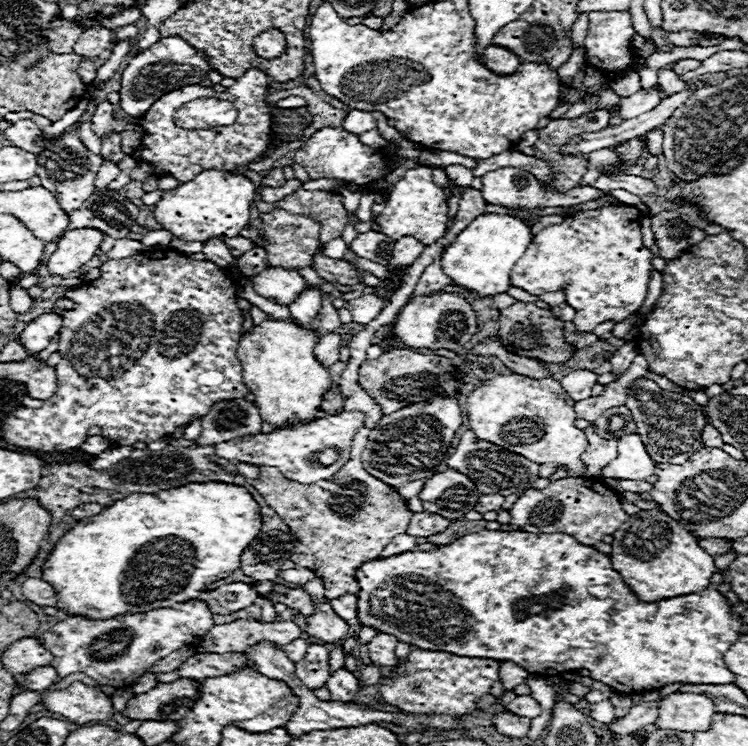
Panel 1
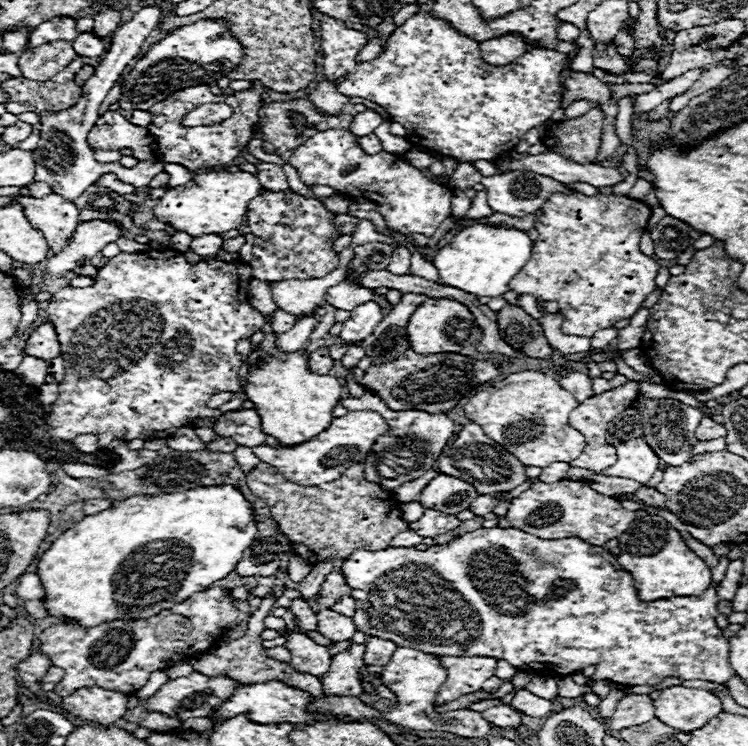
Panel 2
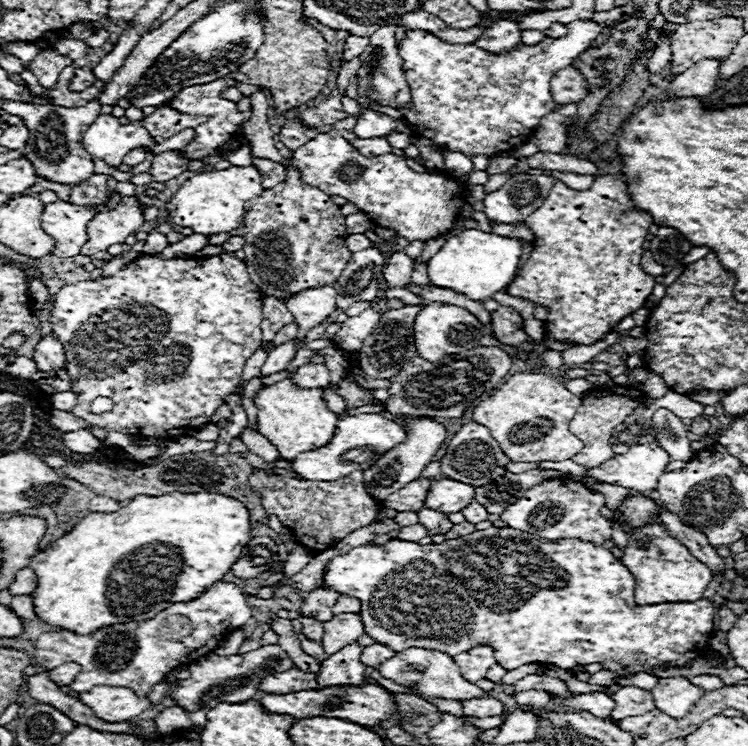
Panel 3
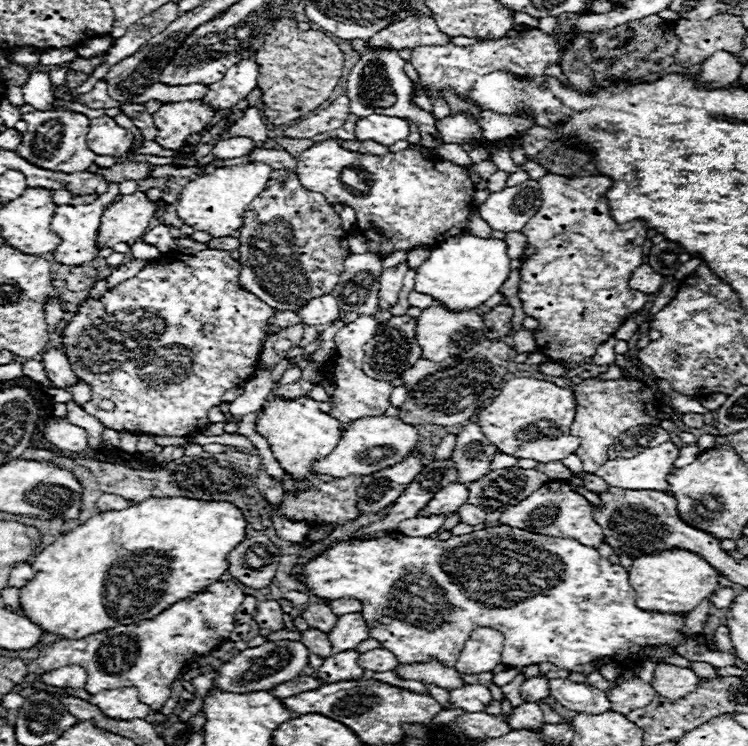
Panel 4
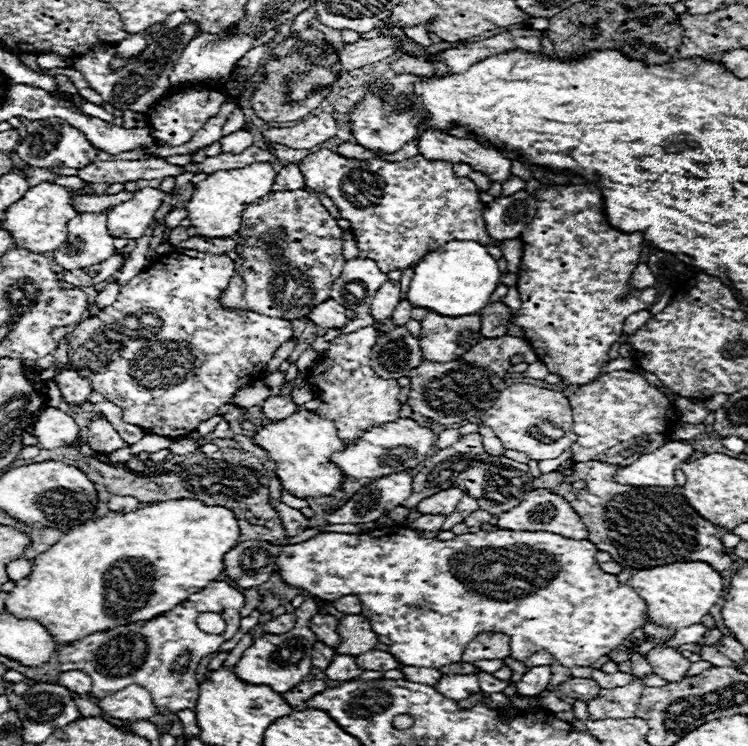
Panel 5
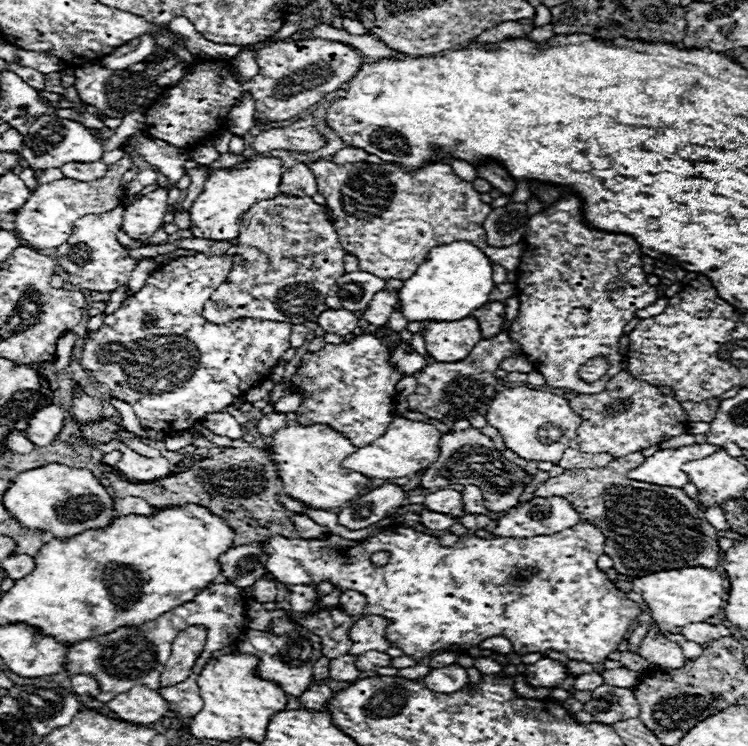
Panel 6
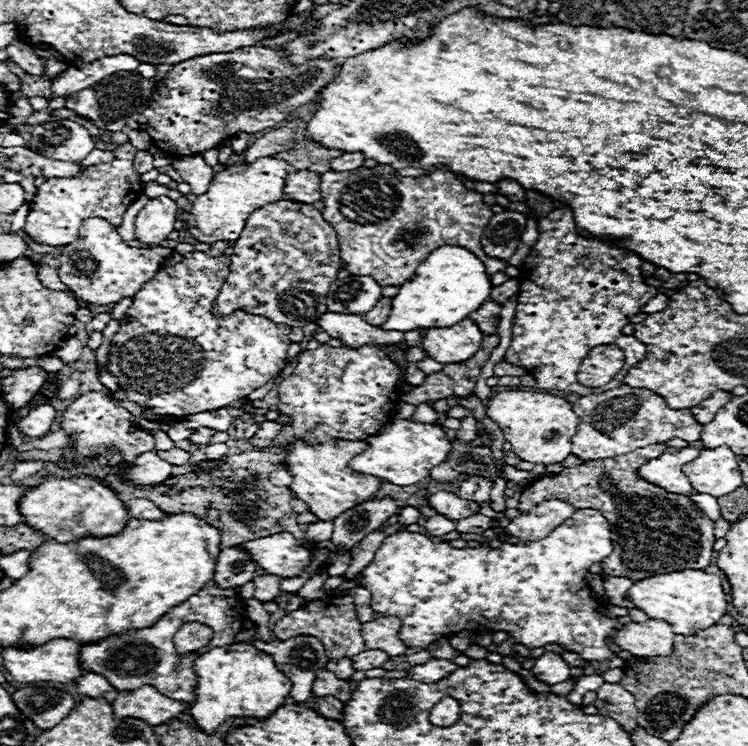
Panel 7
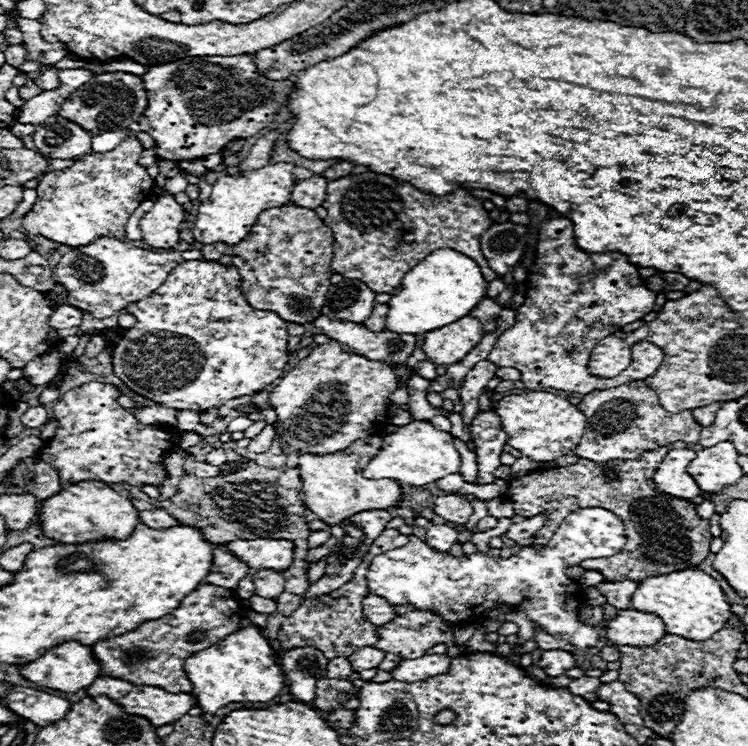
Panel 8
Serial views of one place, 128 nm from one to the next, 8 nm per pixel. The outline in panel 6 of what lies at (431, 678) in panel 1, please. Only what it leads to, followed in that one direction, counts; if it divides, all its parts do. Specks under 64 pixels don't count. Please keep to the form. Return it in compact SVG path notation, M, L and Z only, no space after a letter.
M492 636L492 638L484 640L480 646L486 648L486 650L496 650L496 652L500 652L500 654L512 652L512 644L510 644L510 640L504 638L504 636Z

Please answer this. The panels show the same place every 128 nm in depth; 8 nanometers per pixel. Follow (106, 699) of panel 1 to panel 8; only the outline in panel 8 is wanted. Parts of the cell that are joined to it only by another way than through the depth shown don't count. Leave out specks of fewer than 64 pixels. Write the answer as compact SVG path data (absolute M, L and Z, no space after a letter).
M136 686L128 696L120 698L118 704L128 714L144 716L152 722L152 726L172 724L180 716L188 714L192 706L196 706L196 696L192 694L170 694L156 686Z

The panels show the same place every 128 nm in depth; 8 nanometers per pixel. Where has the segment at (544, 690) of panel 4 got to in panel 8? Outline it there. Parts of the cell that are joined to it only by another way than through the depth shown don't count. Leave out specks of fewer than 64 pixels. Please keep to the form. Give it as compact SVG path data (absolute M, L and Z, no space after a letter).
M544 650L538 666L544 668L548 676L560 676L566 670L576 668L576 660L574 654L566 650Z

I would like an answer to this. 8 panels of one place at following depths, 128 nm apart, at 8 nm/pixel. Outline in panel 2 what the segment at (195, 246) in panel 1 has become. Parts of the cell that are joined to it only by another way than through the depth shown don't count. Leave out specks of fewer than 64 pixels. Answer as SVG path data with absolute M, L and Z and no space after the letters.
M176 232L176 234L172 236L174 250L186 252L186 250L188 250L188 246L190 246L190 240L192 240L192 236L190 236L190 234L186 234L186 232Z

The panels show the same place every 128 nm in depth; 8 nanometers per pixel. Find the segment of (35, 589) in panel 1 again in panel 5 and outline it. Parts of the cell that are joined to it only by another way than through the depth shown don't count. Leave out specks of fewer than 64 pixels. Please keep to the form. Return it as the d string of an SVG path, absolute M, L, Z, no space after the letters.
M16 558L16 560L12 560L12 562L8 564L6 572L8 572L8 578L10 578L10 580L18 582L18 580L30 576L30 572L32 572L32 562L26 560L26 558Z

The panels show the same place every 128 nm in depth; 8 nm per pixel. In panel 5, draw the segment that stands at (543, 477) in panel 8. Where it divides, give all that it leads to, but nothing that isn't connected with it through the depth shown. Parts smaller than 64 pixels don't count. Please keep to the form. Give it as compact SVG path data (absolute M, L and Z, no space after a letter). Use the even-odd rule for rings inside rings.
M584 462L584 464L574 464L574 472L570 474L570 476L566 476L564 480L562 480L562 484L558 484L556 488L552 488L552 492L556 492L556 494L560 494L560 496L564 496L566 500L568 500L568 504L572 504L572 508L578 512L578 516L584 520L584 526L588 528L588 538L598 546L598 550L604 550L604 552L608 552L610 556L612 556L612 560L614 562L618 562L622 568L626 568L626 570L640 570L640 568L654 568L654 566L660 566L660 564L672 564L672 562L680 562L680 560L704 560L706 564L712 564L712 568L716 568L718 572L720 570L726 570L726 568L730 568L732 566L732 558L726 554L726 548L724 548L724 544L720 542L720 532L716 530L716 526L714 524L708 524L708 520L704 520L696 510L692 510L692 506L688 504L688 502L684 502L684 496L680 496L680 488L624 488L624 484L616 484L614 480L612 480L612 476L616 474L616 468L620 468L620 466L614 466L614 464L602 464L602 462ZM578 480L582 480L582 482L586 482L586 488L582 488L582 490L574 490L572 488L572 484L574 482L578 482Z

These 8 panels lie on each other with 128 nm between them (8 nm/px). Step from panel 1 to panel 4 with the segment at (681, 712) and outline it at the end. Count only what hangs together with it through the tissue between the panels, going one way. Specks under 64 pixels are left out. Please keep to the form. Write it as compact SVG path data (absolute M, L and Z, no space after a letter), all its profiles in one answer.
M658 662L654 670L652 686L658 694L670 700L678 700L688 692L694 692L696 682L698 682L698 676L690 668L678 668L666 662Z

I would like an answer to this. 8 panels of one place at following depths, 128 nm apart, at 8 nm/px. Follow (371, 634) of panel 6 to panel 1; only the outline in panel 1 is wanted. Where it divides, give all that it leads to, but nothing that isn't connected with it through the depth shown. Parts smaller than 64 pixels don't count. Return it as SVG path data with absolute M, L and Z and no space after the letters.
M314 576L312 580L308 580L302 588L314 598L314 614L312 618L308 618L306 632L328 644L340 642L350 630L348 630L346 620L336 616L330 602L324 598L324 586L322 586L320 576Z

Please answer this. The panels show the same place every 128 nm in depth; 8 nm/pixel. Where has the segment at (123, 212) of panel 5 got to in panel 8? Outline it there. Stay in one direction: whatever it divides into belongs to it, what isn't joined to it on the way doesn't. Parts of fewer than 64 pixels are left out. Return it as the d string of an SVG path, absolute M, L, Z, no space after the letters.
M172 196L156 200L152 210L140 220L142 240L154 248L170 250L180 242L180 224L186 218L186 210Z

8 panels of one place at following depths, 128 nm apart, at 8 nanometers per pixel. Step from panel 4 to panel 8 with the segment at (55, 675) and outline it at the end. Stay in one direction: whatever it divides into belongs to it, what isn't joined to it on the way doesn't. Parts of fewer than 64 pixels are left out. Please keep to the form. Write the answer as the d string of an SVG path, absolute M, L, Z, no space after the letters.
M102 676L102 678L98 678L86 692L88 692L88 696L100 696L100 694L102 694L102 696L108 696L108 698L112 698L112 700L118 700L118 698L126 696L128 692L132 692L132 688L134 688L134 684L128 682L128 680Z

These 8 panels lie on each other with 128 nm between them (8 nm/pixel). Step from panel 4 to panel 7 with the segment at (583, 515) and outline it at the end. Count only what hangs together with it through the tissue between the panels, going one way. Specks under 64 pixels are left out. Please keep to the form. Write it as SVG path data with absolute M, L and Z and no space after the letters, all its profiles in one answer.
M546 500L544 504L532 508L528 514L520 514L516 520L512 520L506 526L506 532L520 540L540 540L572 514L574 508L570 504L564 504L562 500Z

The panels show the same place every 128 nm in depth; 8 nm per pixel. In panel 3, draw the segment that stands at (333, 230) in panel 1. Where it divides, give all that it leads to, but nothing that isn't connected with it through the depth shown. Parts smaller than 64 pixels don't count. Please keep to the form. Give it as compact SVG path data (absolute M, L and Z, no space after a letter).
M360 212L346 216L346 232L348 234L364 234L370 226L372 226L370 220Z

